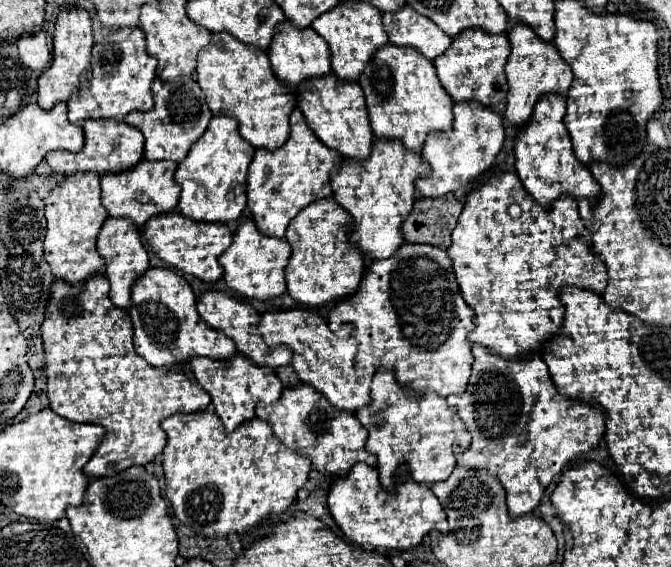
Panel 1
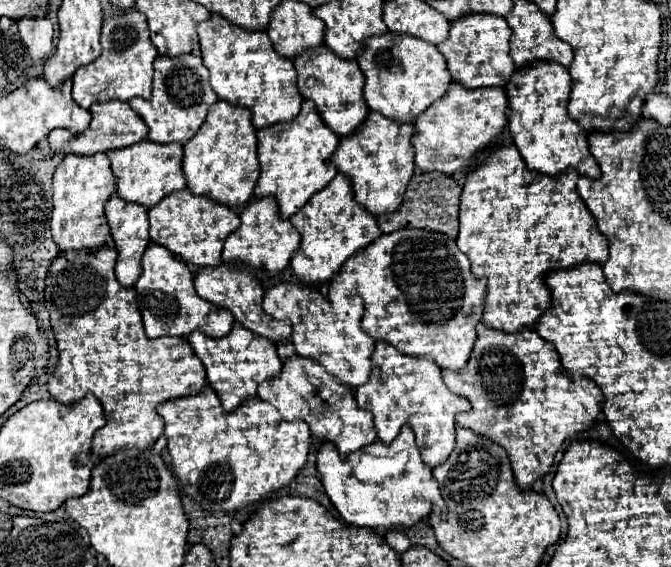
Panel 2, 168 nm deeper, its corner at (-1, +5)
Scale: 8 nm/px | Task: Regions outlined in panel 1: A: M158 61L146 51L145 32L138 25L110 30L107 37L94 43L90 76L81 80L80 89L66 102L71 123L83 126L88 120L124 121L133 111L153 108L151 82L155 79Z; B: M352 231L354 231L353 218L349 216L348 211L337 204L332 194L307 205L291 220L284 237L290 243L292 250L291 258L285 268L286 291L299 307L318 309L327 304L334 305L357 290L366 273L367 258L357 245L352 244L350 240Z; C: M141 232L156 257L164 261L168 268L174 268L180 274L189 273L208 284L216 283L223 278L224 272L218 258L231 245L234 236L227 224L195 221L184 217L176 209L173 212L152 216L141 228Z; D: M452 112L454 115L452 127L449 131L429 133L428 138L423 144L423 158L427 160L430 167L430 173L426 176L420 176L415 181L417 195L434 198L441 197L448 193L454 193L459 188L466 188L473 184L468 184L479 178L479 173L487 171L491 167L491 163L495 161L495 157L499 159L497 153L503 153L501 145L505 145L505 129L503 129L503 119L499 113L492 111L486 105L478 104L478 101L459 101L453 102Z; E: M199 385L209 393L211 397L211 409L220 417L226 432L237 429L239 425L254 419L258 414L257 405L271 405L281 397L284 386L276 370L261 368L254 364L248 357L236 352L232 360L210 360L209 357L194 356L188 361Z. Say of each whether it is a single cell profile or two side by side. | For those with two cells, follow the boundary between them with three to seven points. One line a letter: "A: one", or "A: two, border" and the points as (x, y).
A: one
B: one
C: one
D: one
E: one

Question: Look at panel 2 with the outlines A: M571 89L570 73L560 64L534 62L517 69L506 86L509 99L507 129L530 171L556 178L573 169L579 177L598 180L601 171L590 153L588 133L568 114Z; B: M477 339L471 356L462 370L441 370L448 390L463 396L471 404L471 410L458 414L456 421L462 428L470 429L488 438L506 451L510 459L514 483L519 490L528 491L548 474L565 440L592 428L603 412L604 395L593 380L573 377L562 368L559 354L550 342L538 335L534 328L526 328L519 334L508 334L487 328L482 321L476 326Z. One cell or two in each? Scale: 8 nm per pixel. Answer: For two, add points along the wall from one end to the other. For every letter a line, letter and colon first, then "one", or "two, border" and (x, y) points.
A: one
B: one

